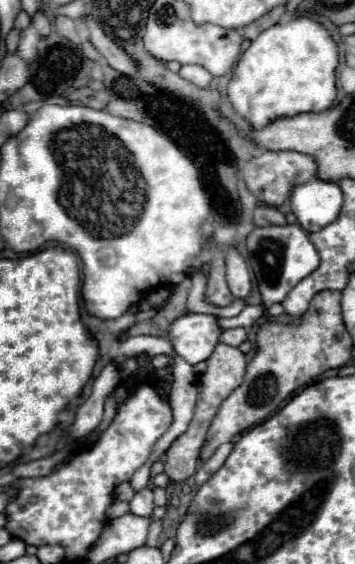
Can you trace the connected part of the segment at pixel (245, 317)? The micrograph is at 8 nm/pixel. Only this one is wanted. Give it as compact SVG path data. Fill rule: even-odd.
M248 305L245 306L245 310L233 318L217 318L217 324L219 328L227 330L227 328L247 328L253 325L264 313L264 308L262 305Z

